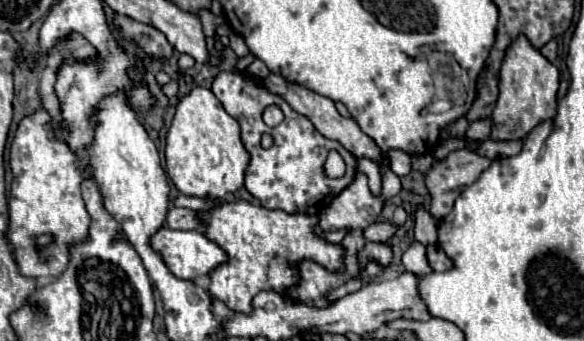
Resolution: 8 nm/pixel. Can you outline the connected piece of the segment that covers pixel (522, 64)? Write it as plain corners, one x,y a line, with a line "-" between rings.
518,35
506,49
500,81
498,81
498,101
492,111
492,139
522,139
526,137
540,121
552,119
556,111
556,91
558,91
558,69
536,49
532,43

